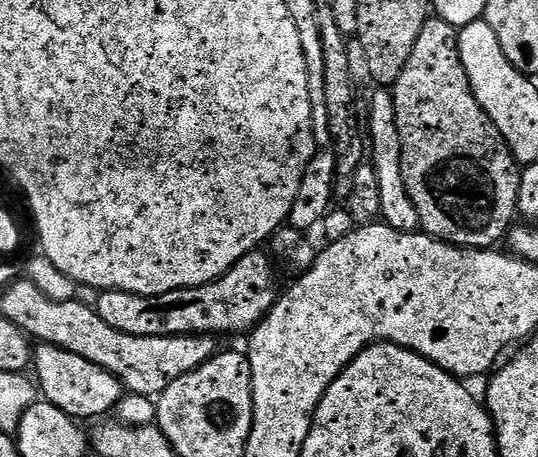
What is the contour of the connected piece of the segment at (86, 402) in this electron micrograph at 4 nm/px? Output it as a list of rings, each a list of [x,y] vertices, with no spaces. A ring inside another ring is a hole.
[[[38,343],[31,358],[33,372],[42,397],[59,408],[65,415],[87,422],[89,418],[100,419],[105,413],[116,411],[123,397],[123,387],[114,374],[99,368],[97,364],[83,359],[57,345]]]

